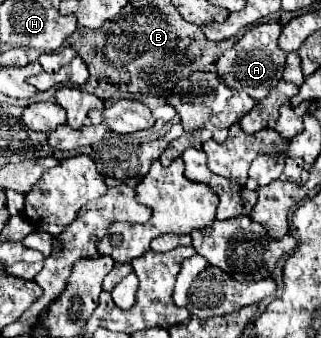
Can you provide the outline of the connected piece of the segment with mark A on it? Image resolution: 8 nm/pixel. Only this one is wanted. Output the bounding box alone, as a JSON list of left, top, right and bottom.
[216,20,286,102]

